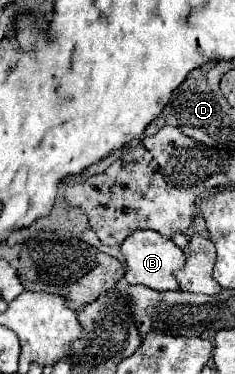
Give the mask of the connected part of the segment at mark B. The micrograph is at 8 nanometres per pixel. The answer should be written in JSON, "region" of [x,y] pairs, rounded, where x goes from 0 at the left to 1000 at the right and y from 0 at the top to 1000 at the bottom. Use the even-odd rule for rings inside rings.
{"region":[[[591,612],[523,644],[515,671],[523,671],[532,703],[540,703],[540,730],[532,730],[540,757],[566,757],[566,762],[600,757],[600,762],[668,773],[668,778],[762,773],[745,725],[770,719],[770,709],[787,709],[787,676],[728,639],[711,639],[685,623],[643,618],[643,612]]]}

